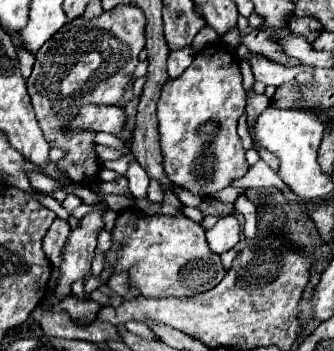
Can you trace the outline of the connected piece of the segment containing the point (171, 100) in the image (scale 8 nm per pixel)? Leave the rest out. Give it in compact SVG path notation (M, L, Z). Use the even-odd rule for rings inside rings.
M211 45L199 51L181 77L169 79L163 85L157 103L161 151L165 157L167 177L177 187L189 189L199 197L211 197L213 193L225 189L233 179L243 177L249 171L245 151L237 135L237 119L243 111L245 91L235 53L223 45ZM209 119L221 125L213 139L197 133L197 127Z

